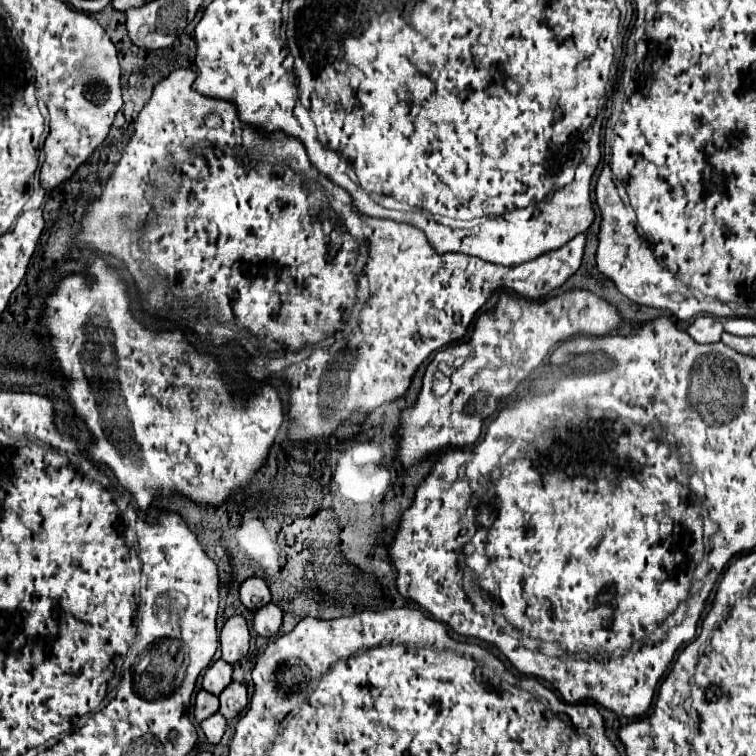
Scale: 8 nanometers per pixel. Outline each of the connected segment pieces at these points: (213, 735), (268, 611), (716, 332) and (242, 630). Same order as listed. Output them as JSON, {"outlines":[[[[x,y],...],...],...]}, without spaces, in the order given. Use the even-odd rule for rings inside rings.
{"outlines":[[[[215,712],[215,716],[209,716],[209,718],[201,724],[201,728],[203,728],[207,740],[209,740],[211,744],[217,744],[217,742],[223,738],[223,734],[225,734],[227,720],[223,718],[223,714]]],[[[267,604],[267,606],[259,608],[259,612],[255,612],[253,630],[259,636],[275,638],[281,626],[283,626],[283,610],[277,604]]],[[[697,316],[691,326],[687,326],[687,332],[691,334],[691,338],[695,338],[695,342],[711,344],[721,340],[723,324],[715,316]]],[[[241,614],[227,618],[227,622],[223,624],[223,630],[221,630],[221,648],[223,648],[221,658],[231,664],[239,662],[241,658],[247,656],[249,642],[251,642],[251,636],[249,636],[245,618]]]]}

